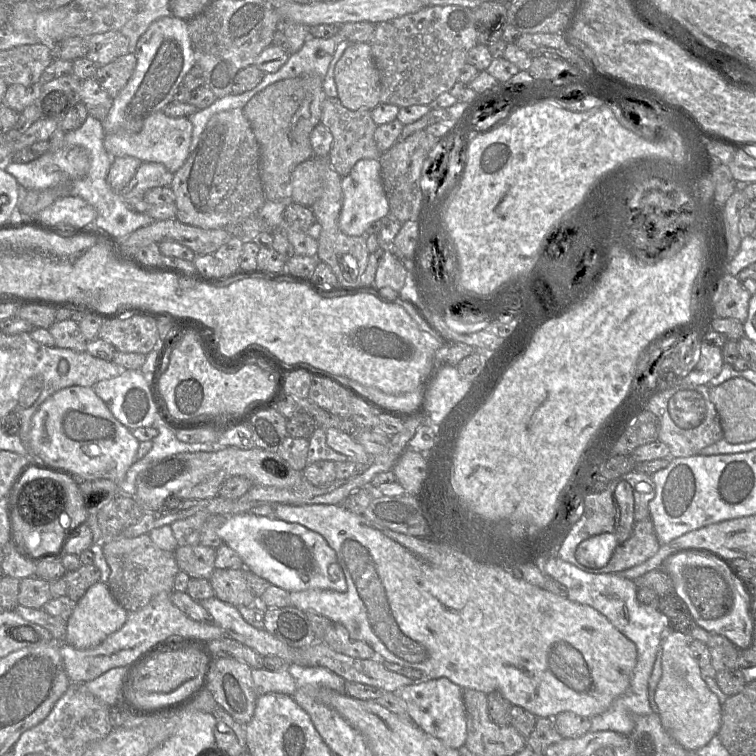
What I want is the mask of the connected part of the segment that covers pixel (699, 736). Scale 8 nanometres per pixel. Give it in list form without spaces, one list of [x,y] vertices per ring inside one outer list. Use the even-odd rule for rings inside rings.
[[[667,631],[661,642],[662,675],[657,685],[654,701],[661,722],[668,734],[688,751],[707,745],[718,735],[721,724],[721,706],[704,681],[704,674],[692,656],[687,636]]]

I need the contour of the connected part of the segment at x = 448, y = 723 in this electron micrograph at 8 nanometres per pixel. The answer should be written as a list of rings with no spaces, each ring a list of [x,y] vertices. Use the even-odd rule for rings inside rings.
[[[445,677],[413,682],[398,692],[399,697],[406,704],[406,709],[413,723],[427,734],[439,739],[444,745],[452,749],[460,749],[465,744],[467,737],[463,688]]]

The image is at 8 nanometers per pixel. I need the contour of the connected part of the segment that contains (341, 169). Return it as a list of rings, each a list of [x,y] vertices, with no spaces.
[[[327,97],[322,105],[321,123],[333,136],[333,144],[328,155],[328,161],[341,177],[348,175],[354,165],[361,159],[379,160],[381,153],[374,140],[374,132],[377,125],[371,117],[371,111],[351,111],[342,105],[338,97]]]

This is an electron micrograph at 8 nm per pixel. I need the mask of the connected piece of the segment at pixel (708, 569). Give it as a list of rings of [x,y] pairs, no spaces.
[[[689,550],[665,560],[659,571],[669,574],[673,592],[689,608],[697,626],[727,638],[739,650],[751,646],[755,622],[748,615],[748,598],[729,561],[710,550]]]

